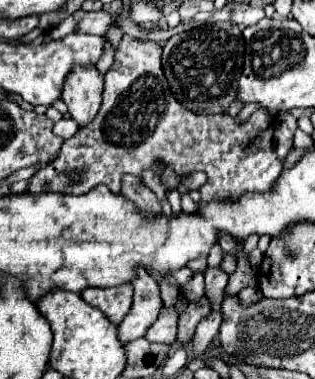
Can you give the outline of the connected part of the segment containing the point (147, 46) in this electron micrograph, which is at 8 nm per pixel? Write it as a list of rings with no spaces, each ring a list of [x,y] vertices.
[[[124,36],[120,40],[120,44],[116,46],[114,64],[104,74],[104,80],[106,80],[104,94],[102,94],[102,104],[96,118],[90,124],[82,126],[70,140],[64,140],[58,158],[30,178],[30,184],[26,188],[28,194],[58,192],[58,194],[80,196],[90,192],[96,184],[104,184],[110,188],[110,192],[120,194],[124,174],[132,174],[144,184],[144,178],[142,178],[144,170],[152,170],[154,174],[160,174],[160,170],[168,166],[172,166],[178,176],[188,176],[196,170],[202,170],[208,174],[208,182],[200,188],[200,202],[238,200],[246,192],[268,192],[272,188],[284,164],[276,158],[276,150],[272,142],[274,118],[264,116],[264,112],[256,110],[246,124],[238,124],[234,116],[226,116],[226,114],[200,116],[190,112],[172,96],[162,72],[160,54],[162,54],[162,48],[156,42],[138,42],[138,40],[132,40],[130,36]]]

